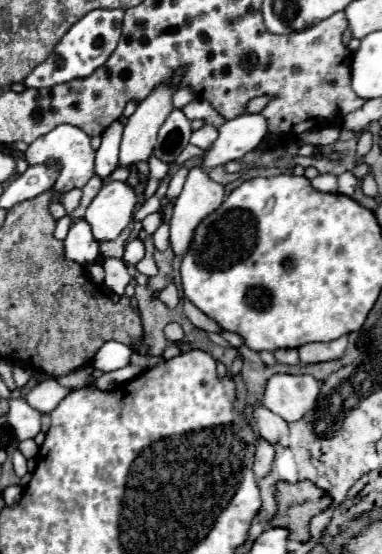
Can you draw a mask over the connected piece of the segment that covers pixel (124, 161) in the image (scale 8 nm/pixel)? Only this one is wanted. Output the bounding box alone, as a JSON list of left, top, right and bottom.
[120,72,180,168]

